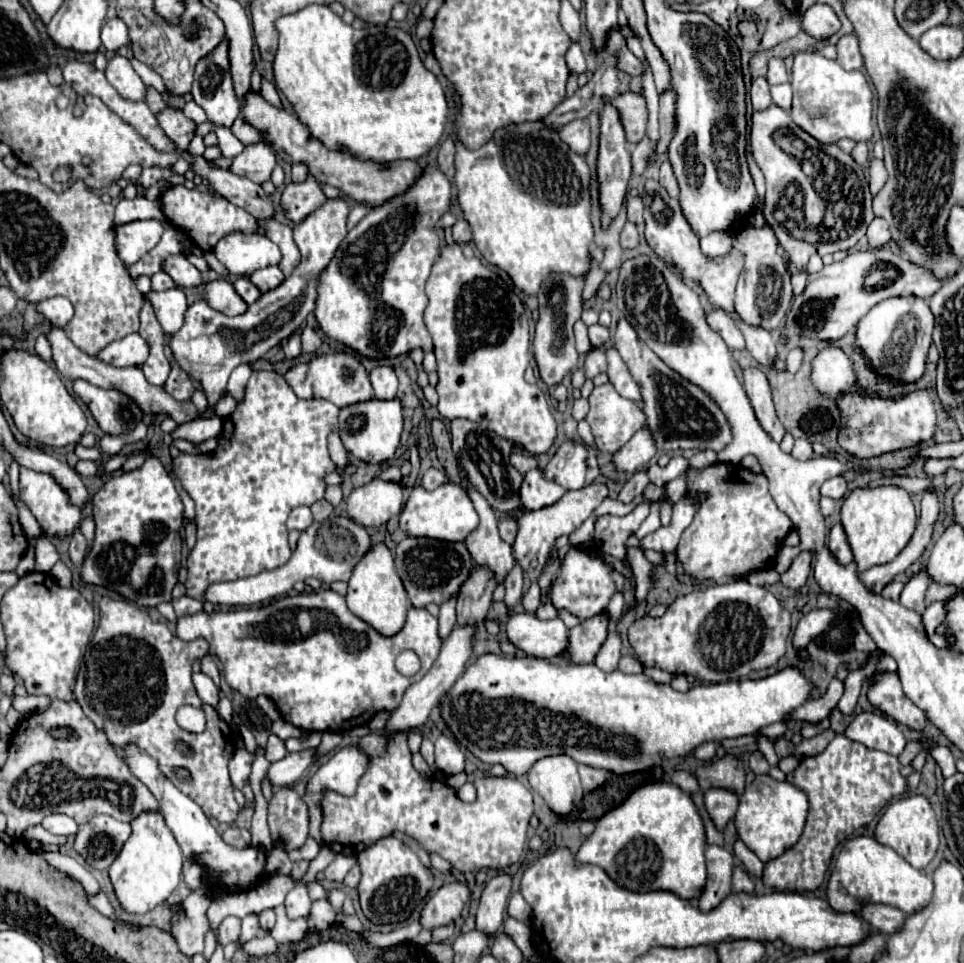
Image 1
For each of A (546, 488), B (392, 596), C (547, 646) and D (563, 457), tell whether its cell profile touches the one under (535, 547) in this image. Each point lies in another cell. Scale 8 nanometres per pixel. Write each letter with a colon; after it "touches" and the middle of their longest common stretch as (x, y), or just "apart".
A: touches (544, 506)
B: apart
C: touches (527, 611)
D: touches (576, 489)

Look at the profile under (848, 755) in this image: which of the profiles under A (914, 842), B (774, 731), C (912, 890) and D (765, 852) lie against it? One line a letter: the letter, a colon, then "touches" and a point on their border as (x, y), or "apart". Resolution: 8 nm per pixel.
A: touches (888, 804)
B: apart
C: touches (842, 842)
D: touches (805, 819)

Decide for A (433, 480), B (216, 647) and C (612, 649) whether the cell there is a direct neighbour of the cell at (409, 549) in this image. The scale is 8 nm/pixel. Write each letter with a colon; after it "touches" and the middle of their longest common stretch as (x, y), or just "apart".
A: apart
B: touches (417, 607)
C: apart

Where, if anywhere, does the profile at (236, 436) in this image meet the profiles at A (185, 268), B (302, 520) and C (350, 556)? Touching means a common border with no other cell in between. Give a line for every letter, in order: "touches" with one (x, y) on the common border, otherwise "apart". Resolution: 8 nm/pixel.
A: apart
B: touches (289, 513)
C: touches (245, 576)

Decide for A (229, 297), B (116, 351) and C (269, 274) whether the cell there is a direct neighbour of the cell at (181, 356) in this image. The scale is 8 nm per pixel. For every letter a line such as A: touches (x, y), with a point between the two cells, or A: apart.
A: touches (223, 312)
B: apart
C: touches (275, 287)

